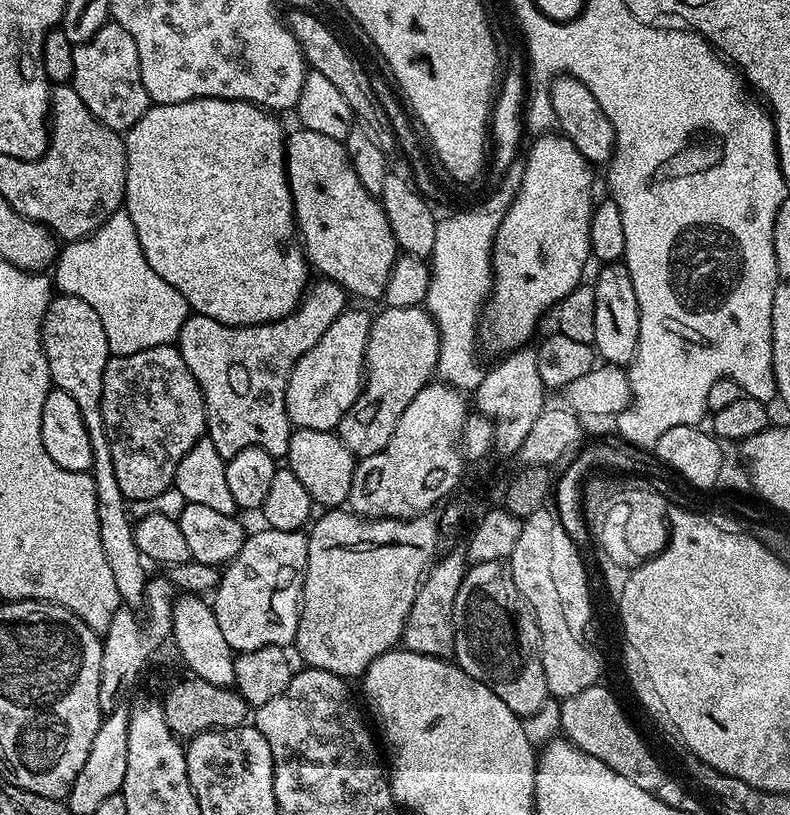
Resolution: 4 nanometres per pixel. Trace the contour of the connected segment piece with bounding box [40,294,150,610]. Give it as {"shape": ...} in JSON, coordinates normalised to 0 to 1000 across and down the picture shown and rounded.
{"shape":[[[76,361],[56,383],[51,415],[70,475],[89,483],[89,488],[99,493],[99,503],[104,508],[104,518],[109,523],[116,548],[114,583],[119,590],[129,680],[134,680],[134,690],[139,693],[139,704],[144,704],[144,719],[149,719],[153,737],[163,747],[172,748],[176,741],[178,745],[184,740],[190,703],[182,698],[182,681],[170,665],[170,638],[165,632],[165,618],[149,598],[149,587],[144,583],[144,562],[139,562],[139,542],[134,537],[134,523],[129,518],[129,459],[139,436],[134,405],[129,405],[129,390],[124,390],[120,380],[104,371],[104,366]]]}

